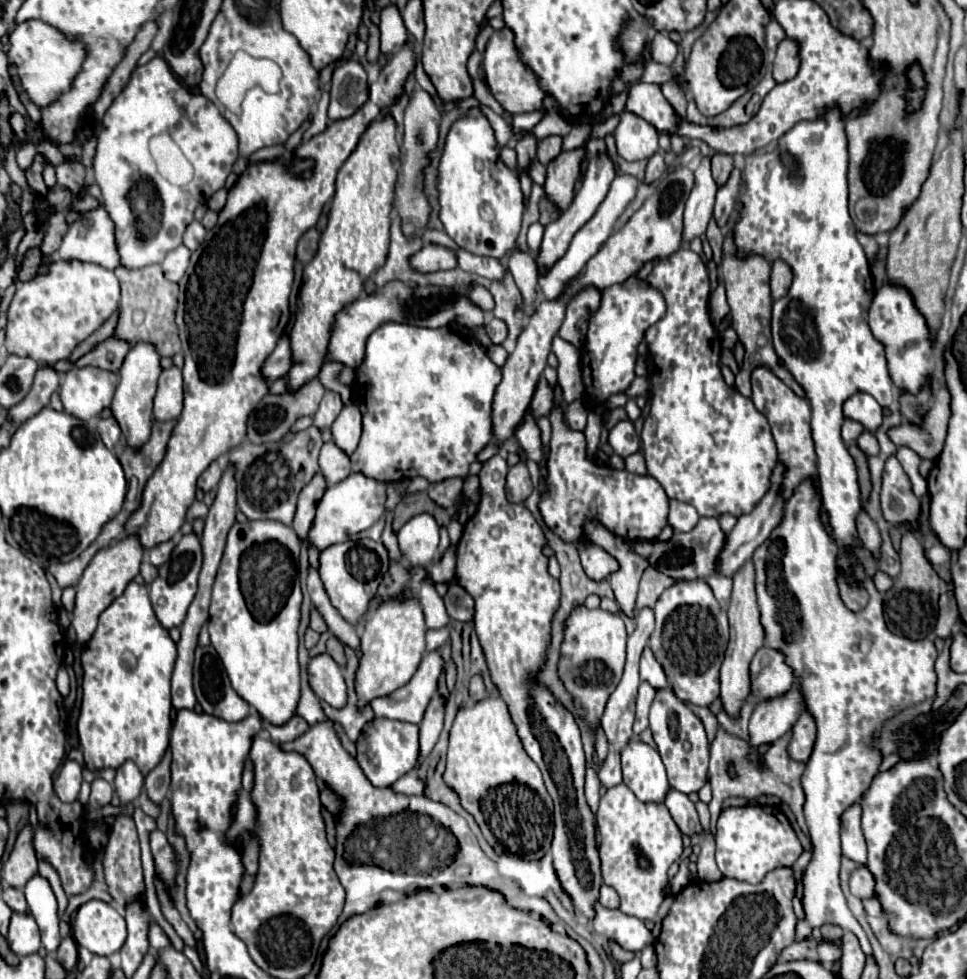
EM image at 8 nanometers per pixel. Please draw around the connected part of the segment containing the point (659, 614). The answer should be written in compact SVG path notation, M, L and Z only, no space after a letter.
M681 580L667 588L657 600L655 630L649 648L663 666L677 698L695 706L709 706L719 696L719 668L729 640L727 612L721 612L705 580Z

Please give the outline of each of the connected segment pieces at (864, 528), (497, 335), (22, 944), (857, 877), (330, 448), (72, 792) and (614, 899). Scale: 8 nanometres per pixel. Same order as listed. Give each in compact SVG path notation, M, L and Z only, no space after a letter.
M861 510L861 514L857 516L857 530L859 530L859 538L863 540L863 544L867 546L867 550L871 550L873 558L879 558L879 544L881 544L881 536L879 530L875 526L875 522Z
M495 316L485 322L485 330L493 344L503 344L503 340L507 338L507 324Z
M13 914L7 942L17 956L35 954L41 946L41 934L35 918L31 914Z
M867 868L855 870L855 872L851 874L849 886L851 886L851 892L853 892L855 896L859 896L861 900L867 900L867 898L875 898L875 900L877 900L877 890L875 890L873 874L869 874Z
M335 442L323 444L321 454L319 454L319 466L329 486L345 480L351 474L349 456Z
M75 760L63 762L57 778L53 780L55 794L61 802L75 802L81 788L81 766Z
M605 884L600 888L599 902L605 906L605 908L609 909L618 909L620 905L620 899L617 892L615 892L611 886Z

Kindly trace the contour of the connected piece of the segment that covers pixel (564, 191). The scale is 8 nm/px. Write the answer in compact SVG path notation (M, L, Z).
M583 146L573 150L563 150L555 160L547 164L547 180L543 184L545 194L565 210L575 194L575 182L581 176L581 164L587 152Z

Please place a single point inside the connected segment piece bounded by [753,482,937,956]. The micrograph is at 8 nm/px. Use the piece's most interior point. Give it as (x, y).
(854, 673)

